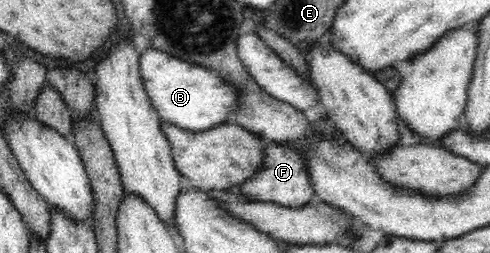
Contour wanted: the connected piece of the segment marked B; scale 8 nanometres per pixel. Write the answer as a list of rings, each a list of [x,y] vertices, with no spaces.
[[[146,44],[140,55],[142,81],[162,123],[169,122],[189,131],[205,131],[215,123],[232,122],[230,112],[236,105],[236,90],[217,72],[174,58]]]

